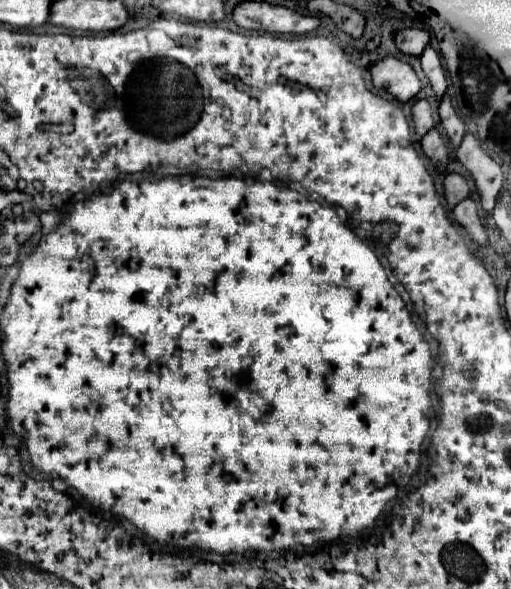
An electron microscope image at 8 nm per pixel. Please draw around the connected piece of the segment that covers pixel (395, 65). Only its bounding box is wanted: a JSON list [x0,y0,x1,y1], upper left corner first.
[371,57,421,101]

